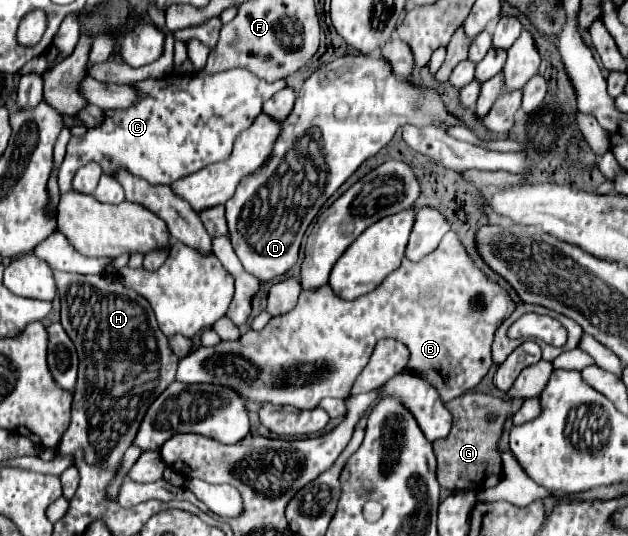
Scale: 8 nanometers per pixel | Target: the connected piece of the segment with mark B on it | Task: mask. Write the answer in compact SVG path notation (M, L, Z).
M450 231L450 233L444 235L442 243L438 245L438 249L436 249L434 253L426 255L426 257L424 257L422 261L418 261L418 263L412 263L412 261L404 259L402 265L400 265L400 269L396 269L392 275L388 275L388 277L382 281L382 285L378 285L378 287L376 287L372 293L368 293L368 295L362 295L362 297L358 297L358 299L354 299L354 301L346 301L346 299L340 299L338 295L334 295L332 289L330 289L328 285L324 285L324 287L320 287L320 289L316 289L316 291L302 291L302 293L300 293L300 299L298 299L298 303L296 303L296 307L294 307L290 313L286 313L286 315L280 315L280 317L270 319L268 325L266 325L262 331L258 331L258 333L256 333L256 331L246 331L238 341L222 341L222 343L216 345L216 347L198 347L196 351L192 351L188 357L184 357L184 359L178 363L176 381L182 381L182 383L210 383L210 385L230 387L232 391L238 391L238 395L242 395L242 399L244 399L246 403L256 401L256 403L262 403L262 405L270 403L270 405L290 405L290 407L296 407L296 409L314 409L314 407L318 407L318 403L320 403L322 399L326 399L326 397L348 399L350 389L352 389L356 377L358 377L358 375L362 373L362 369L366 367L366 361L370 359L370 355L372 355L372 351L374 351L378 339L396 339L396 341L404 343L404 345L408 347L408 351L410 351L410 359L408 359L406 369L408 369L410 373L418 375L420 379L426 379L434 389L438 389L440 399L442 399L444 403L448 403L450 399L454 399L454 397L466 393L468 389L476 387L476 385L482 381L482 377L490 371L490 367L492 367L490 347L492 347L494 331L496 331L498 325L514 311L514 307L516 307L516 305L514 305L514 301L508 297L508 293L506 293L500 285L496 285L496 283L492 283L492 281L486 279L486 275L484 275L484 273L474 265L474 261L466 255L466 251L464 251L464 247L460 245L456 233Z

